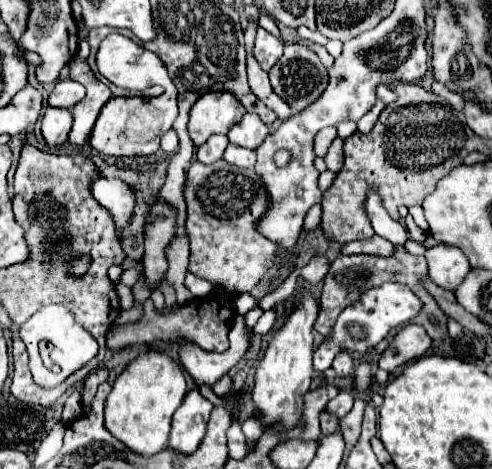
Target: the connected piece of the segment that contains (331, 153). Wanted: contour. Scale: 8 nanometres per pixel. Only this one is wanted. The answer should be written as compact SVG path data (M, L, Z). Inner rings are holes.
M336 137L330 147L328 147L328 153L324 157L326 165L328 165L328 171L332 173L338 173L342 169L342 139Z

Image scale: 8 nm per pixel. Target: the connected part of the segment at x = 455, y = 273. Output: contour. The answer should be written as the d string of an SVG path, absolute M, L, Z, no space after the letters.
M452 245L430 247L424 257L428 261L430 279L442 289L454 291L470 271L466 255Z

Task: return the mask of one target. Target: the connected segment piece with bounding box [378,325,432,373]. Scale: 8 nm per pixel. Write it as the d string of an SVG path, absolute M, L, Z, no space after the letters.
M406 325L404 329L398 331L398 335L390 343L390 347L382 353L378 367L390 373L390 371L398 369L400 365L424 355L424 351L430 347L430 343L432 343L432 339L424 331L424 327Z

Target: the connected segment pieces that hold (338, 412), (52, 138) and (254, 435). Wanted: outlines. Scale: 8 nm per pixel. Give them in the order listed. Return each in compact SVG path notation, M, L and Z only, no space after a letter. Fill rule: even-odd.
M340 391L334 399L330 399L330 401L328 401L326 409L328 409L330 413L334 413L336 417L344 417L344 415L352 409L352 403L354 403L354 397L352 397L350 393Z
M48 107L42 117L42 135L48 145L62 145L72 127L72 113L68 109Z
M252 415L242 423L242 431L244 431L246 439L250 439L250 443L256 443L260 439L260 435L264 433L264 429L260 427L260 423L256 423L256 419Z

